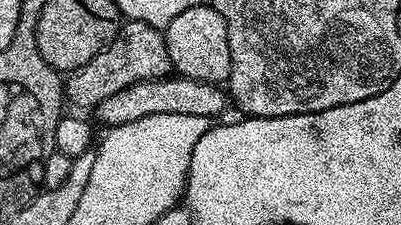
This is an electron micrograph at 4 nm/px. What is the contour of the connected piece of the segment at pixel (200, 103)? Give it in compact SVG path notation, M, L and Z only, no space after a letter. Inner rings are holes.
M163 76L160 79L144 80L132 84L116 92L110 98L99 102L96 107L98 118L106 122L107 127L128 124L132 120L140 120L144 116L157 114L179 114L180 116L204 116L211 120L218 120L226 110L228 94L221 85L213 82L197 82L191 78L181 76Z

